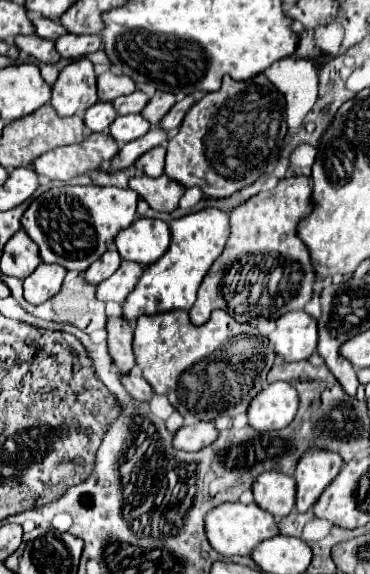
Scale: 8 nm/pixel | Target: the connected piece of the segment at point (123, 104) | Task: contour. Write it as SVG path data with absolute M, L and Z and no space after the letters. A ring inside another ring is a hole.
M136 90L136 92L128 94L128 96L116 98L116 100L112 102L112 106L116 108L116 112L118 112L120 116L124 116L124 114L138 114L138 112L142 112L142 108L148 104L148 100L150 100L150 98L148 98L142 90Z

